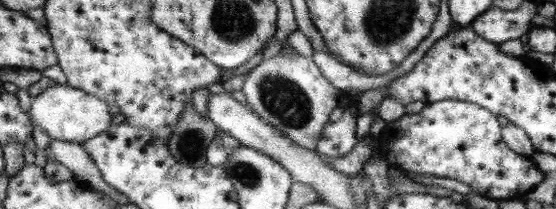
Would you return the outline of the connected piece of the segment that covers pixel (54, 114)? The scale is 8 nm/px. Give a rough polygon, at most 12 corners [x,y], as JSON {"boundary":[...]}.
{"boundary":[[57,84],[32,99],[29,118],[51,139],[84,144],[115,110]]}

